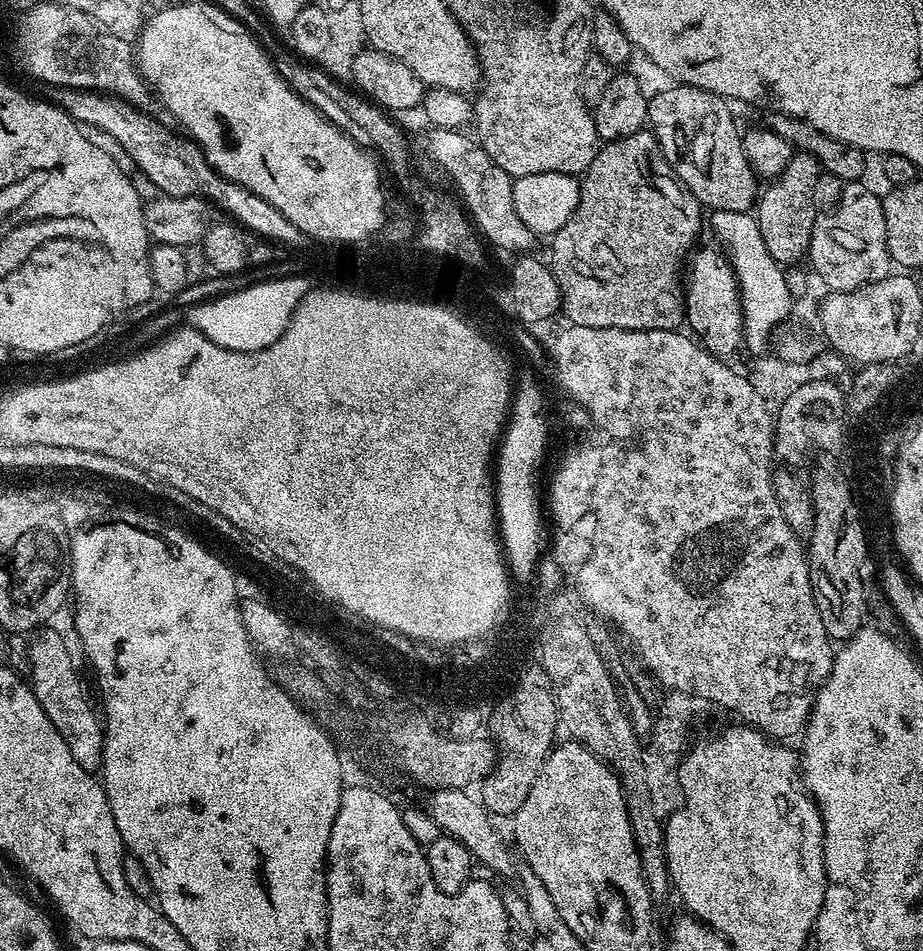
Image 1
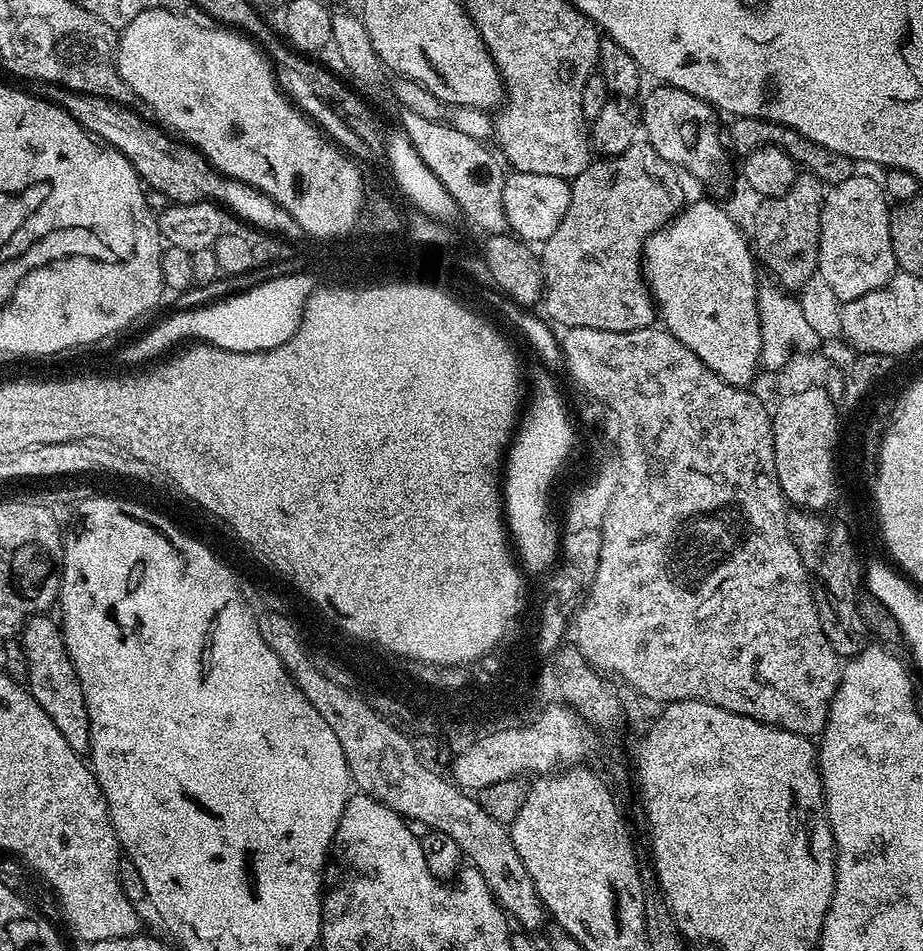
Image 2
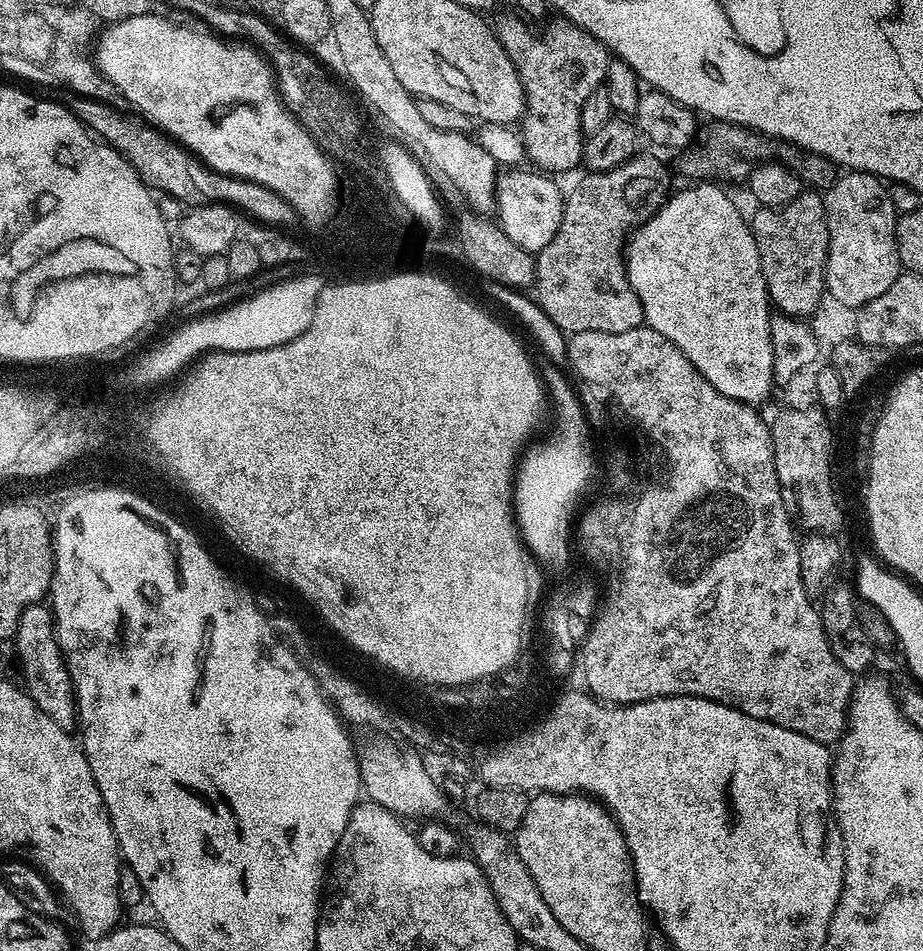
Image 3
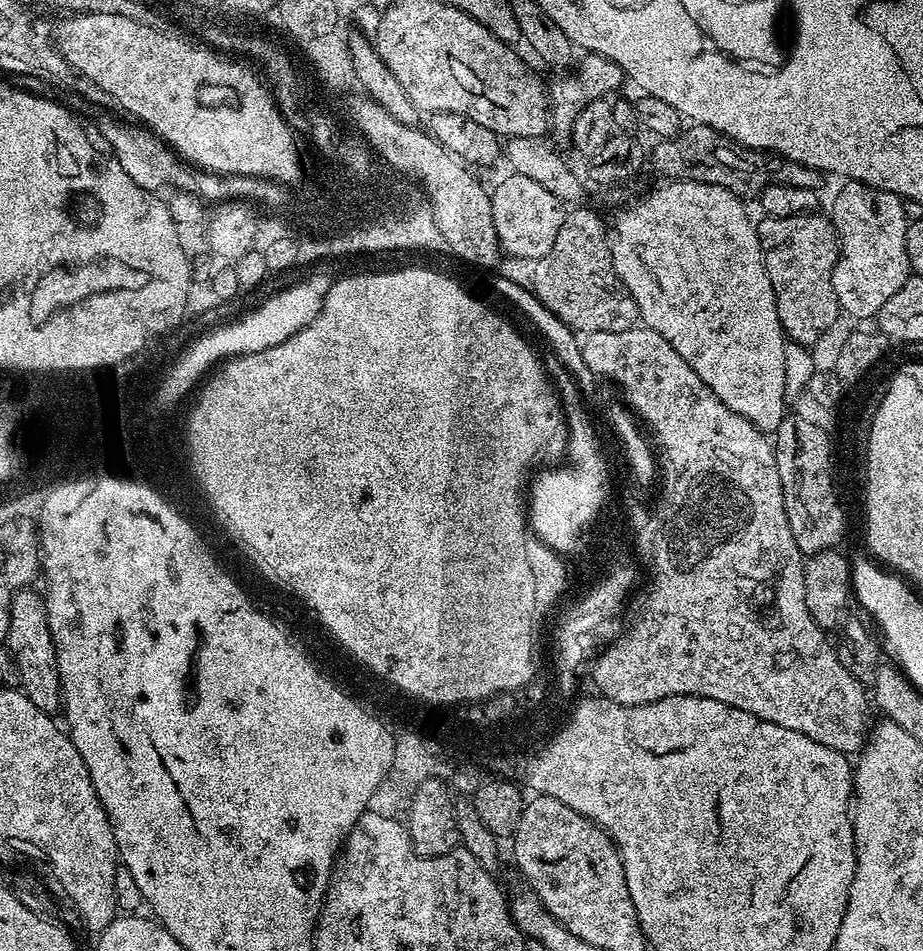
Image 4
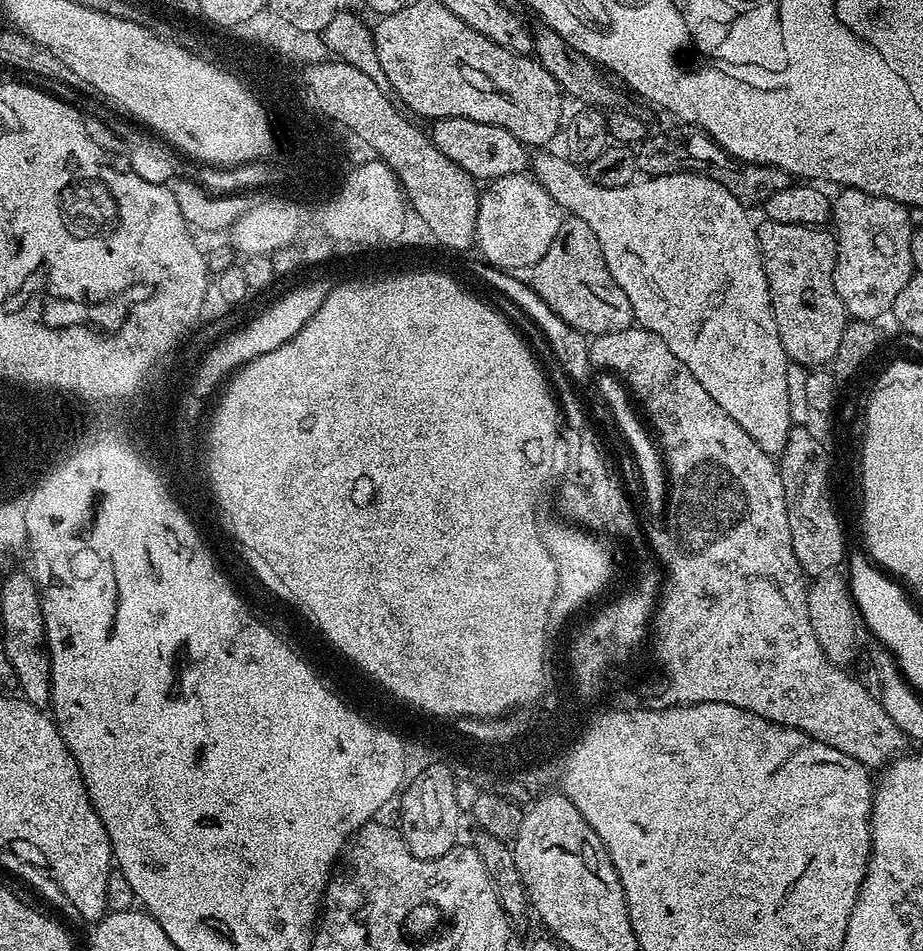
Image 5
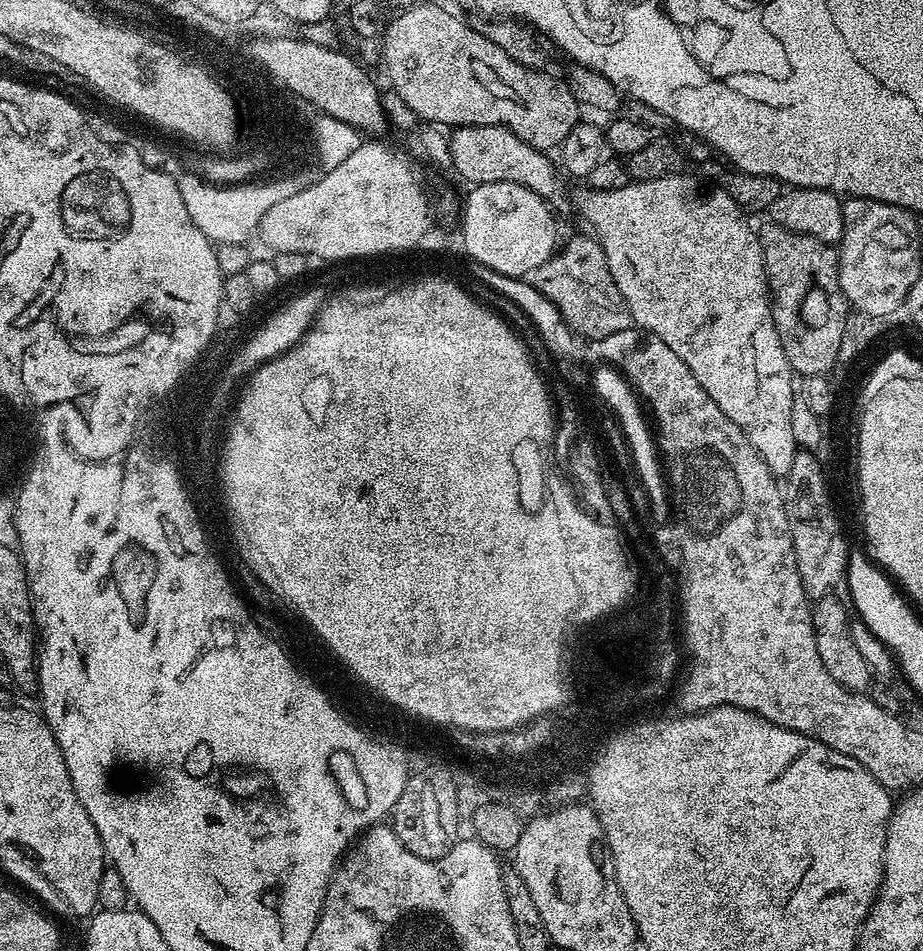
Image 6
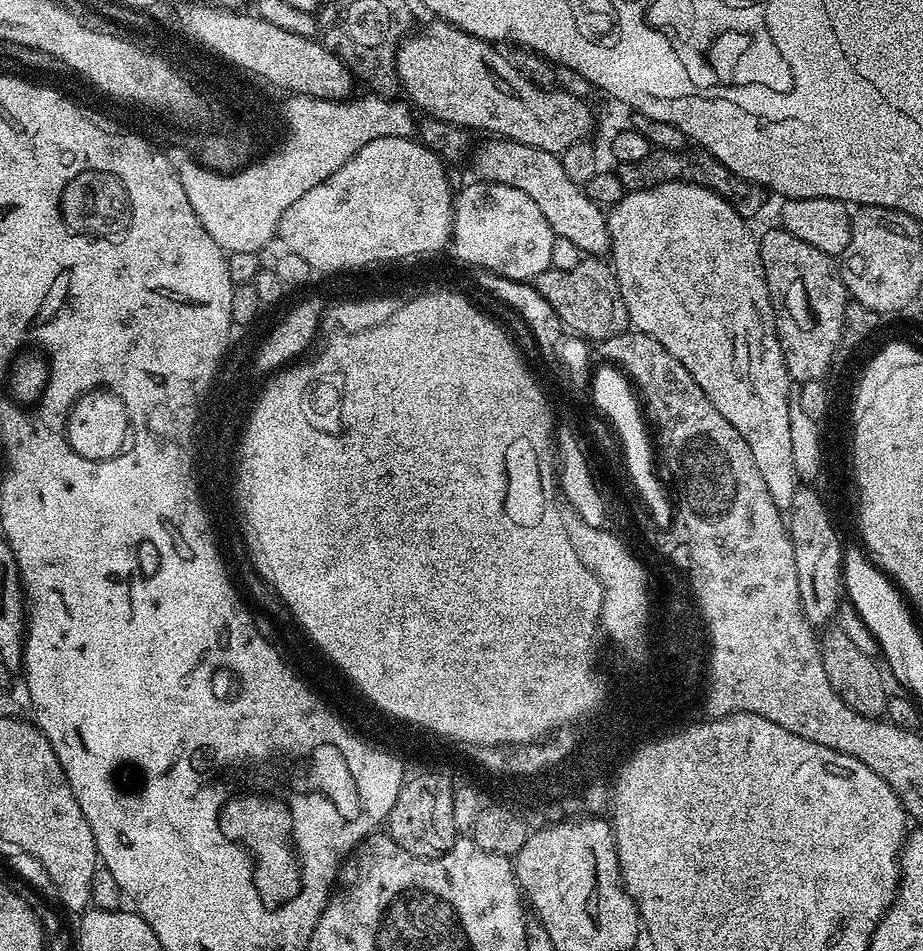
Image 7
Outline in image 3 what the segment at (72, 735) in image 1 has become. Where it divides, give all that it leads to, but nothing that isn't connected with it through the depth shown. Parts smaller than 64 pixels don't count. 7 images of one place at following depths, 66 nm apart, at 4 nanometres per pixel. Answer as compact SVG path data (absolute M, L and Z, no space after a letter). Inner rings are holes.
M47 603L32 604L26 610L22 610L22 616L18 618L18 626L16 627L14 650L20 655L20 661L24 667L22 684L31 700L40 707L42 714L50 714L50 718L54 718L54 722L58 722L58 726L69 730L75 729L78 724L76 696L72 693L72 679L64 661L64 652L56 641L56 622L52 619L52 610Z

